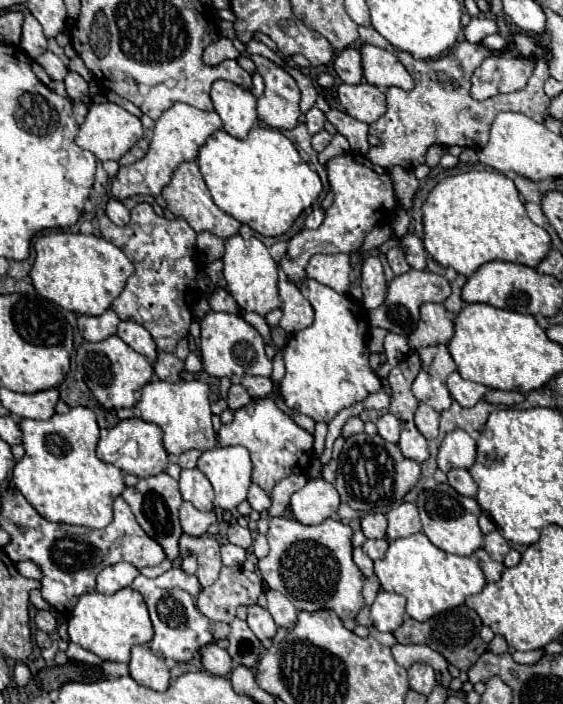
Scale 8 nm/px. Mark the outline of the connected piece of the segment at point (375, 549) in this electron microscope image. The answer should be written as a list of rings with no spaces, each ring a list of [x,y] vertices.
[[[366,540],[364,542],[364,546],[362,546],[362,550],[372,558],[372,560],[380,560],[384,554],[386,554],[386,550],[388,550],[388,540]]]

